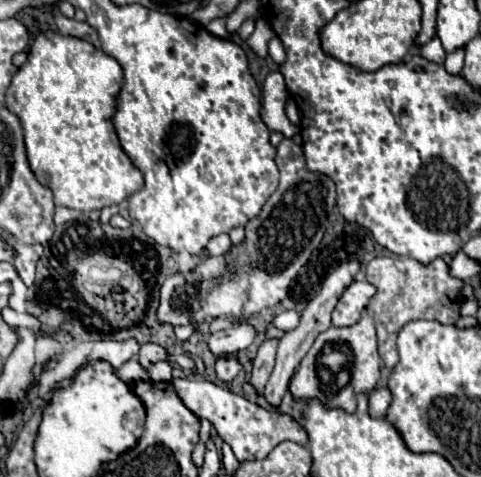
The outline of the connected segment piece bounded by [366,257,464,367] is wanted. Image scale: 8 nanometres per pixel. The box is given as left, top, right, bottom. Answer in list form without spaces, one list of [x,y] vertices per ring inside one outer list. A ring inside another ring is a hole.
[[[376,257],[366,267],[366,279],[378,289],[378,293],[372,297],[370,311],[378,331],[378,351],[388,367],[398,363],[396,339],[406,323],[428,319],[440,321],[442,325],[454,325],[460,317],[456,315],[456,307],[462,303],[458,291],[464,283],[448,275],[448,265],[444,259],[434,259],[428,265],[422,265],[410,257]]]

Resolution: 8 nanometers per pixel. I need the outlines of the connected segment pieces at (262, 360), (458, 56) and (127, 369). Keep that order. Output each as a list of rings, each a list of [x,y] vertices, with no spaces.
[[[266,339],[260,349],[258,355],[254,357],[254,369],[252,369],[252,383],[254,387],[262,393],[264,385],[268,381],[268,377],[272,375],[274,369],[274,361],[276,361],[276,351],[278,351],[278,339]]]
[[[458,47],[452,53],[448,53],[444,67],[448,67],[448,71],[452,71],[452,73],[460,73],[462,67],[464,67],[464,49]]]
[[[126,361],[120,369],[116,369],[116,373],[126,381],[126,383],[136,383],[136,381],[148,381],[150,377],[148,377],[148,373],[146,373],[146,369],[138,363],[138,361]]]

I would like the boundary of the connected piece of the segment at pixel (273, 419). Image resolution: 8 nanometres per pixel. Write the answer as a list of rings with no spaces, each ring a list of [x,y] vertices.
[[[172,379],[176,393],[180,395],[180,399],[184,401],[184,405],[196,413],[200,419],[208,419],[218,435],[222,437],[224,443],[228,443],[234,451],[234,455],[238,457],[238,461],[248,461],[248,459],[264,459],[264,455],[268,455],[268,451],[272,451],[272,447],[276,447],[276,443],[280,441],[294,441],[298,445],[306,445],[308,443],[308,435],[304,431],[304,425],[298,423],[294,417],[276,411],[276,409],[262,409],[260,405],[244,399],[242,395],[232,393],[226,387],[220,387],[212,381],[196,381],[196,379]]]

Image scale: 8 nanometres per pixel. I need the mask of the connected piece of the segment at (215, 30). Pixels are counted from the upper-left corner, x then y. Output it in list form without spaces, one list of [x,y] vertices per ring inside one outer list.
[[[214,19],[206,25],[206,31],[212,33],[214,37],[220,37],[220,39],[226,39],[226,19]]]

